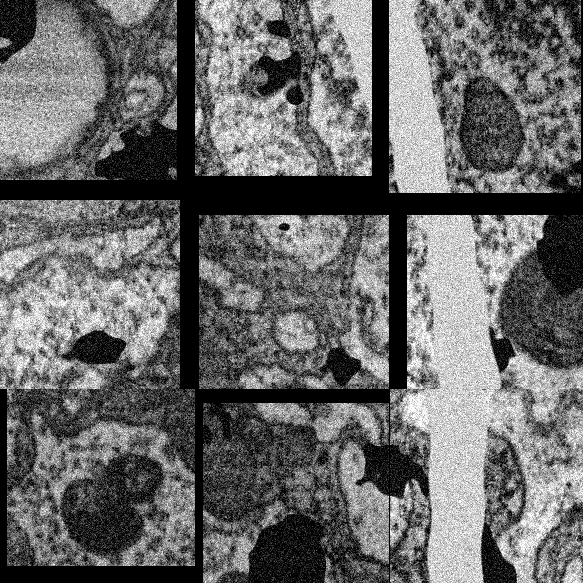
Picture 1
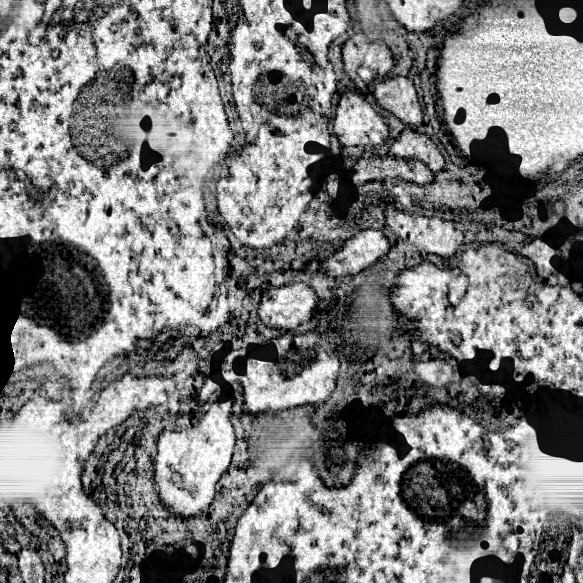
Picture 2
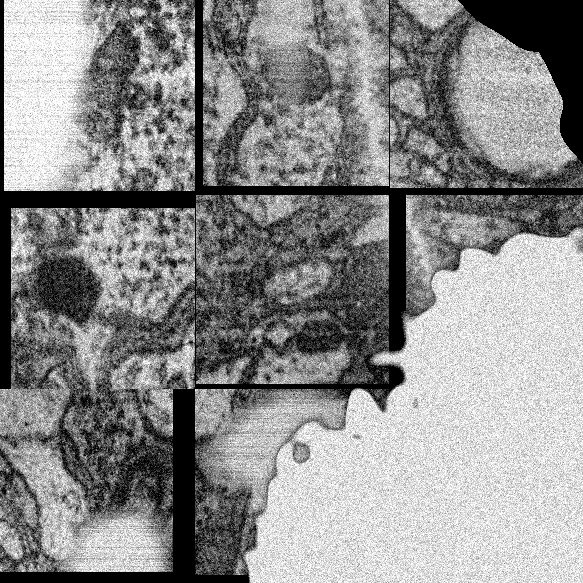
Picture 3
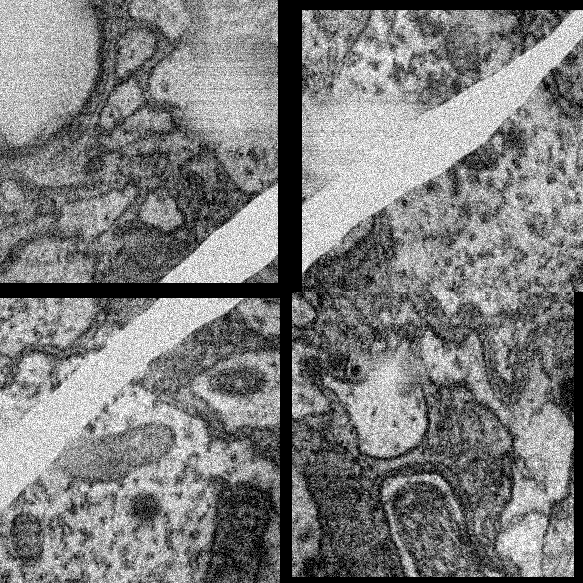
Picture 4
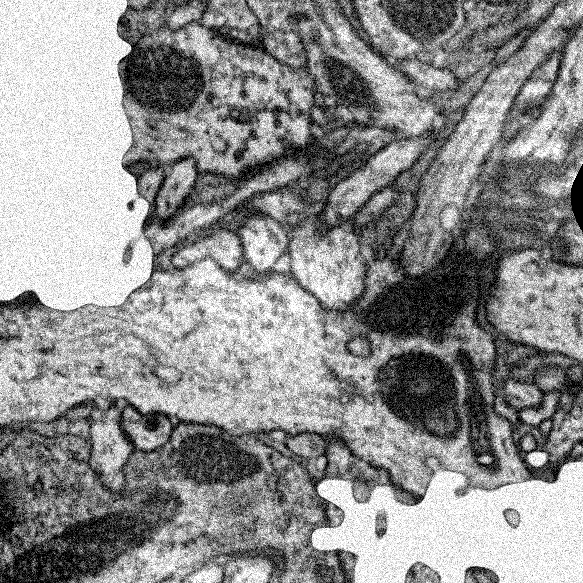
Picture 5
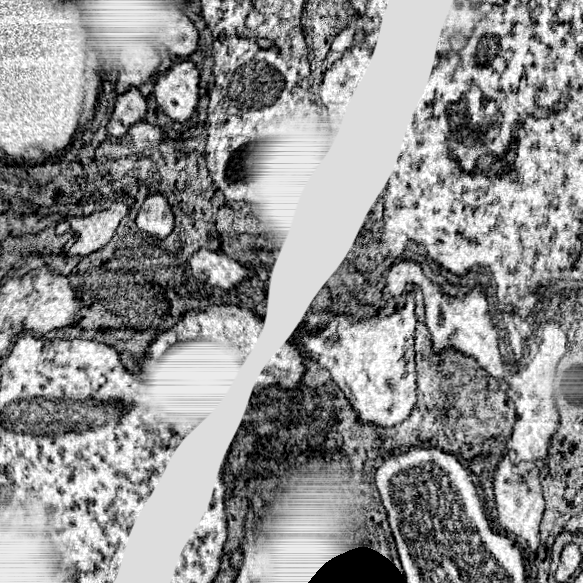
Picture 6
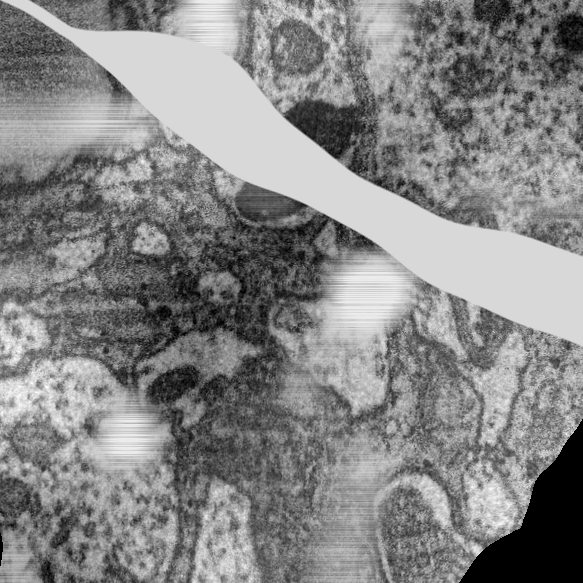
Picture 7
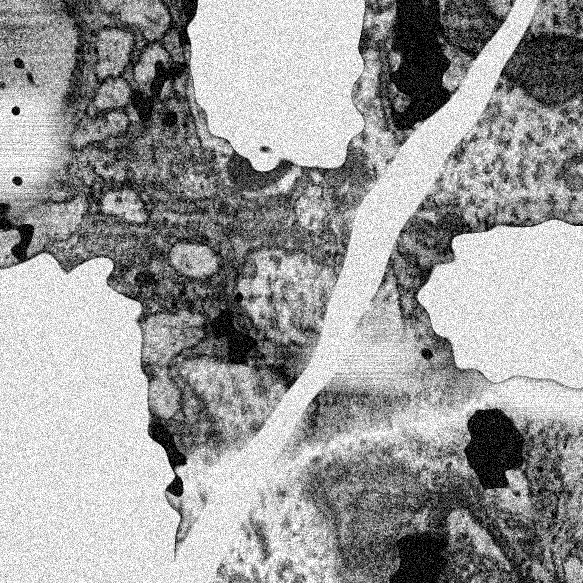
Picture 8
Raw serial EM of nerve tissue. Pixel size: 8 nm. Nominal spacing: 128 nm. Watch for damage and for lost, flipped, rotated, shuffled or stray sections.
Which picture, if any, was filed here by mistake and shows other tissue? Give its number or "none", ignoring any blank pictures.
5

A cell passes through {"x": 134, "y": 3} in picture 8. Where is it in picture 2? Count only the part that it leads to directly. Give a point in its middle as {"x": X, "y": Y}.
{"x": 356, "y": 52}

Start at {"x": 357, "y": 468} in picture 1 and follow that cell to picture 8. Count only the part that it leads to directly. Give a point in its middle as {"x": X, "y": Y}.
{"x": 295, "y": 300}

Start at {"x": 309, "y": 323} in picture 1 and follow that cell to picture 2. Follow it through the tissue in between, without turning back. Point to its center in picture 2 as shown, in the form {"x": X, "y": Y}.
{"x": 287, "y": 307}

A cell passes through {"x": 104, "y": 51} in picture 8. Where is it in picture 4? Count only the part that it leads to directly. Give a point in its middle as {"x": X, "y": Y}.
{"x": 134, "y": 47}

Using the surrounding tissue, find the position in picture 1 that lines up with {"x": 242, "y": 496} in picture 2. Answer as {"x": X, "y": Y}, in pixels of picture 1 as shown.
{"x": 319, "y": 514}

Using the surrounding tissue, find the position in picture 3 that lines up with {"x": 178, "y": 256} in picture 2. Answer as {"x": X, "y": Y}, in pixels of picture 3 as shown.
{"x": 186, "y": 257}

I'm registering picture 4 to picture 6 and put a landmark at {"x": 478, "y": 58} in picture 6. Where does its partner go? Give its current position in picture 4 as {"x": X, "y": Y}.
{"x": 454, "y": 42}

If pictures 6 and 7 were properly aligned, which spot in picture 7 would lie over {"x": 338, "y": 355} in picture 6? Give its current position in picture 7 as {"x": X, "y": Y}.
{"x": 324, "y": 368}

